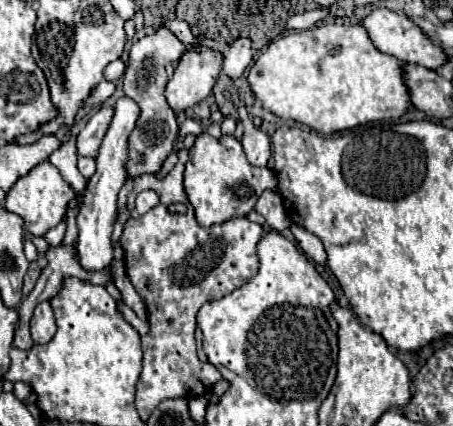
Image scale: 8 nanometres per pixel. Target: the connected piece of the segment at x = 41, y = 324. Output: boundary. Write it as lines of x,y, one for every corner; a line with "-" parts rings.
40,303
34,309
32,321
30,321
30,331
32,331
34,343
48,343
54,337
56,321
54,321
54,313
52,313
50,303

